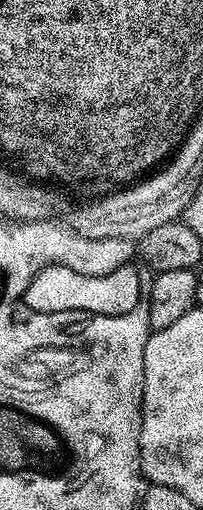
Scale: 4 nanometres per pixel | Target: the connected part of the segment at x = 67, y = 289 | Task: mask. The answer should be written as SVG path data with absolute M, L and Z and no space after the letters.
M135 242L129 246L127 255L116 267L109 267L106 272L77 271L72 263L63 262L60 258L46 259L46 263L40 267L40 271L32 277L32 281L26 284L22 290L19 304L25 306L33 314L60 313L60 312L86 312L89 315L126 316L136 311L138 307L148 301L148 281L145 275L146 268L141 262L138 247Z

